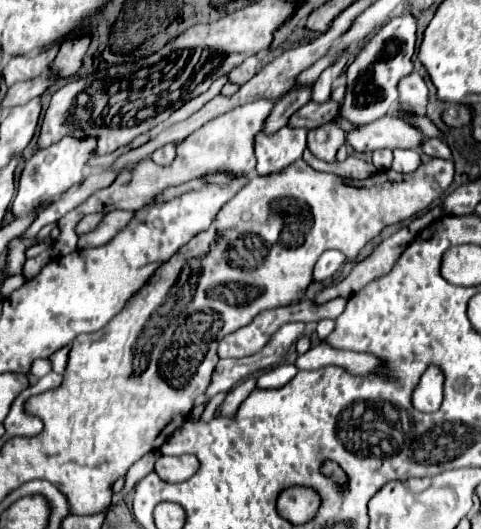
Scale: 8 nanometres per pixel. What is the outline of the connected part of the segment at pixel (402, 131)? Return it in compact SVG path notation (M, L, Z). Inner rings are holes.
M382 117L370 125L362 125L346 135L354 151L376 149L420 149L426 137L422 131L402 117Z

